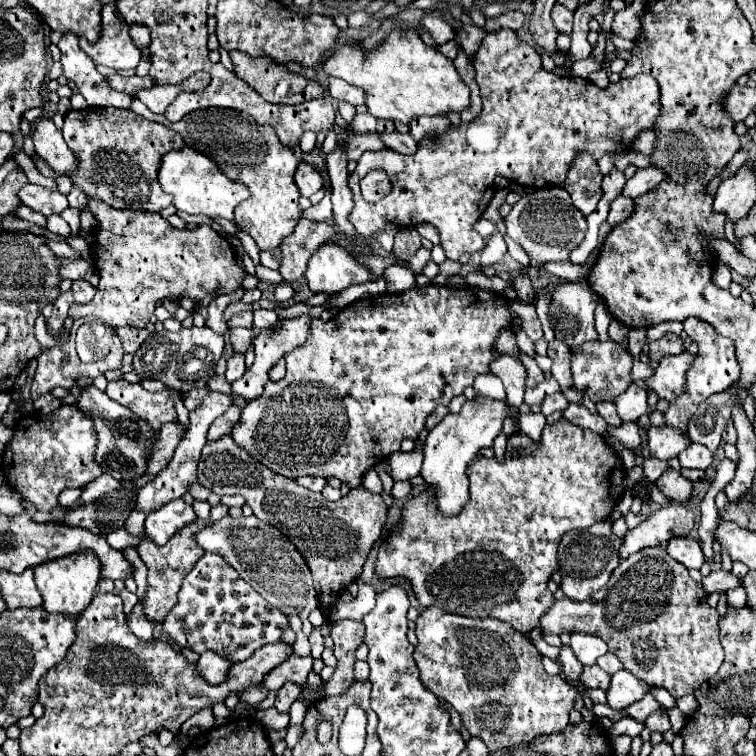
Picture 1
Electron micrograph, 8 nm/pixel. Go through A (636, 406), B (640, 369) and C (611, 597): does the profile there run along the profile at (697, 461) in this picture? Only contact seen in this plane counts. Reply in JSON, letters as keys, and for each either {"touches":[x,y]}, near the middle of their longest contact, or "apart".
{"A":"apart","B":"apart","C":"apart"}

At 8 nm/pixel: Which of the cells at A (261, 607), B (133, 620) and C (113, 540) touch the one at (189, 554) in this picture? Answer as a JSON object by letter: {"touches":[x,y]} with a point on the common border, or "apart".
{"A":{"touches":[181,584]},"B":{"touches":[145,615]},"C":{"touches":[141,541]}}

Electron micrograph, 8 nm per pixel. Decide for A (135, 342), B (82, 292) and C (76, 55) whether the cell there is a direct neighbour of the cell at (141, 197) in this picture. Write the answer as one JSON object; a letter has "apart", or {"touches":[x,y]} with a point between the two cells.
{"A":"apart","B":"apart","C":{"touches":[108,107]}}

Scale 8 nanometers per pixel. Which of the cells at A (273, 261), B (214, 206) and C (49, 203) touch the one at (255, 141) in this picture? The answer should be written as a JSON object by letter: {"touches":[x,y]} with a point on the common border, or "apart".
{"A":{"touches":[270,250]},"B":{"touches":[225,175]},"C":"apart"}

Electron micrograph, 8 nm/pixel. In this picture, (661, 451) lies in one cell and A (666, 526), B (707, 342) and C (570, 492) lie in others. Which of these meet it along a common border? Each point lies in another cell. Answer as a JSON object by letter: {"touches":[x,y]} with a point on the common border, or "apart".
{"A":"apart","B":{"touches":[674,429]},"C":"apart"}

